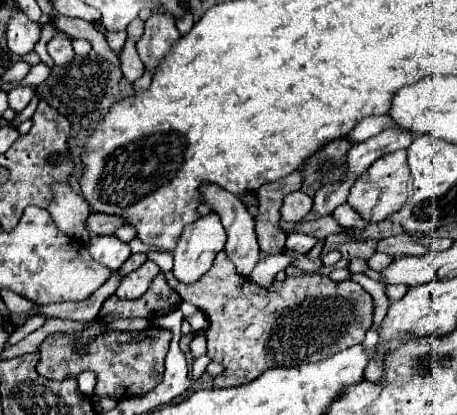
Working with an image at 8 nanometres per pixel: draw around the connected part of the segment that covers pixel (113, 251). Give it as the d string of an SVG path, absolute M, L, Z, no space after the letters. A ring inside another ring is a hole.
M95 236L89 240L87 250L91 252L91 256L101 262L103 266L107 266L109 270L121 268L121 264L131 256L131 248L127 242L121 242L115 236Z

